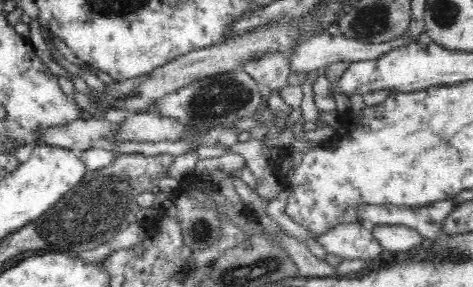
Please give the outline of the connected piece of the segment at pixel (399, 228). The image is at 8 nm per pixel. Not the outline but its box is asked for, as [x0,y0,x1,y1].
[370,224,424,252]

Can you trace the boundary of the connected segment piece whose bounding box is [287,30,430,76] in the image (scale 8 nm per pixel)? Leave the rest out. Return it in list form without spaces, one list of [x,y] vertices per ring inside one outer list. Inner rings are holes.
[[[424,30],[419,36],[417,36],[416,39],[411,39],[406,36],[406,34],[402,34],[401,36],[398,36],[394,38],[394,40],[390,40],[388,42],[370,44],[346,38],[344,35],[333,36],[328,32],[322,32],[312,35],[306,42],[303,42],[300,46],[298,46],[298,48],[296,48],[296,52],[294,52],[292,56],[287,57],[287,60],[290,64],[291,72],[295,72],[295,74],[301,76],[303,72],[314,72],[314,70],[321,72],[329,65],[337,62],[349,61],[352,63],[362,60],[377,60],[380,56],[388,54],[390,50],[400,48],[400,46],[408,46],[407,44],[412,41],[424,43],[430,42],[428,35]]]

